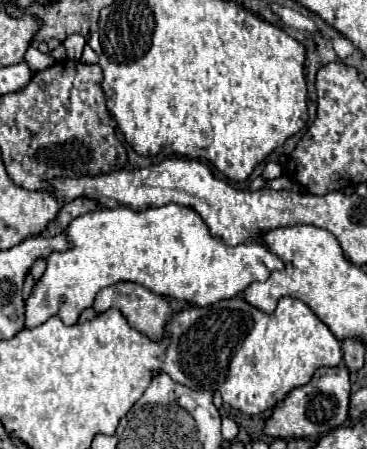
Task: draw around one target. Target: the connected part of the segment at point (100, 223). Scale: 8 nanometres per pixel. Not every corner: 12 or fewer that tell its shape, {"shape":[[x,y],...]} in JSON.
{"shape":[[179,204],[101,208],[65,228],[27,328],[75,324],[135,282],[209,306],[283,270]]}

